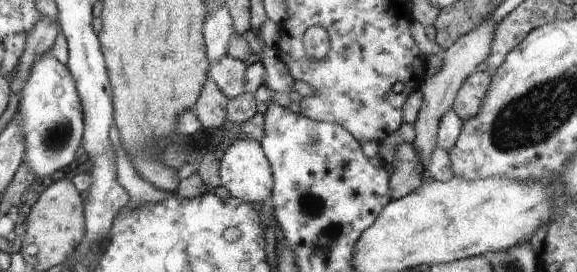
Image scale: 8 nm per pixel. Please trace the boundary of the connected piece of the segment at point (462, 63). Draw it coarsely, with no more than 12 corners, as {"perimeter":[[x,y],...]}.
{"perimeter":[[489,16],[459,37],[426,75],[412,142],[424,168],[440,118],[494,37]]}

